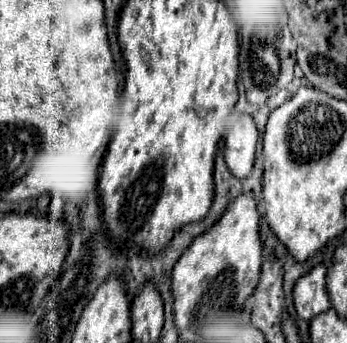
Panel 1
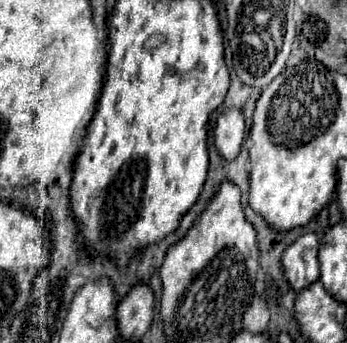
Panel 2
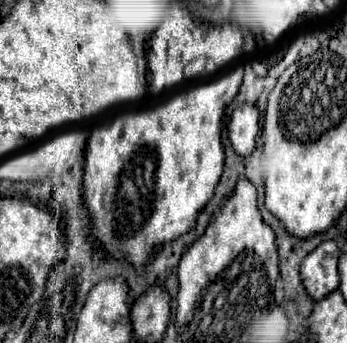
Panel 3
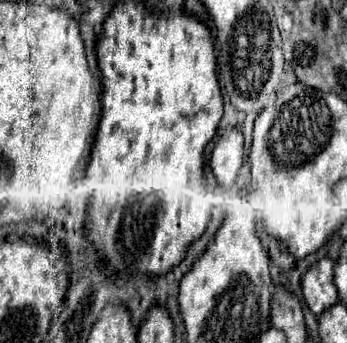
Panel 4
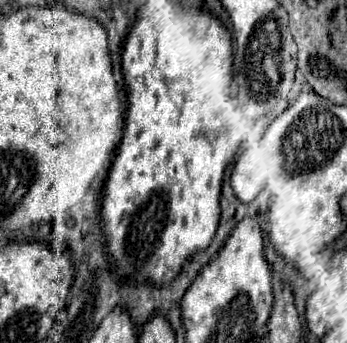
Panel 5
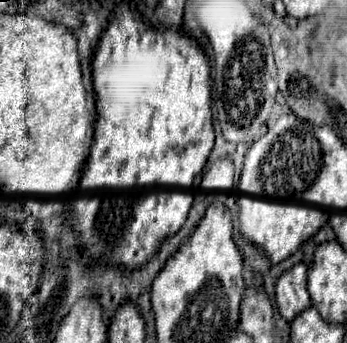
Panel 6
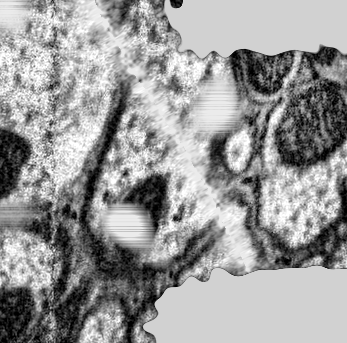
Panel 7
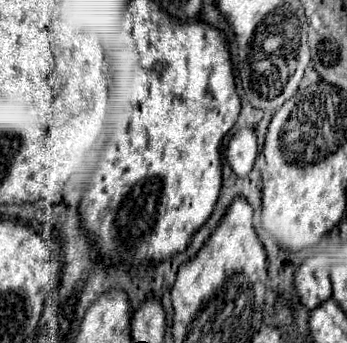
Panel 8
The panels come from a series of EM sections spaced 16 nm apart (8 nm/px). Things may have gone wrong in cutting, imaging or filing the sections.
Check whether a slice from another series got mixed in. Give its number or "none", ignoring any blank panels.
none

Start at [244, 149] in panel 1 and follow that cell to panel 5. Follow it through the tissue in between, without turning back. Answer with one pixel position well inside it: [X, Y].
[249, 176]

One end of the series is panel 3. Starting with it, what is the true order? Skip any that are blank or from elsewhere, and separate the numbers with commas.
3, 2, 8, 7, 4, 6, 5, 1

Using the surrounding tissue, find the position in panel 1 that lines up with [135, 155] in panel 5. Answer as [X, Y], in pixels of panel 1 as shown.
[131, 133]

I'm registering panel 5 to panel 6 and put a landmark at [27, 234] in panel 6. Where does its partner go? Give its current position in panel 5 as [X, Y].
[55, 253]

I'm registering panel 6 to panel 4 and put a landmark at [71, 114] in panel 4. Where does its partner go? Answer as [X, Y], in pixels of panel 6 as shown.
[62, 135]

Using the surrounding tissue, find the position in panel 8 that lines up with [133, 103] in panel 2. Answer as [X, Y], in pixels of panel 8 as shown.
[145, 130]

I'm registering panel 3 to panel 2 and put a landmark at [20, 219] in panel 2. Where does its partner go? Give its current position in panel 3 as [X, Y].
[36, 213]

